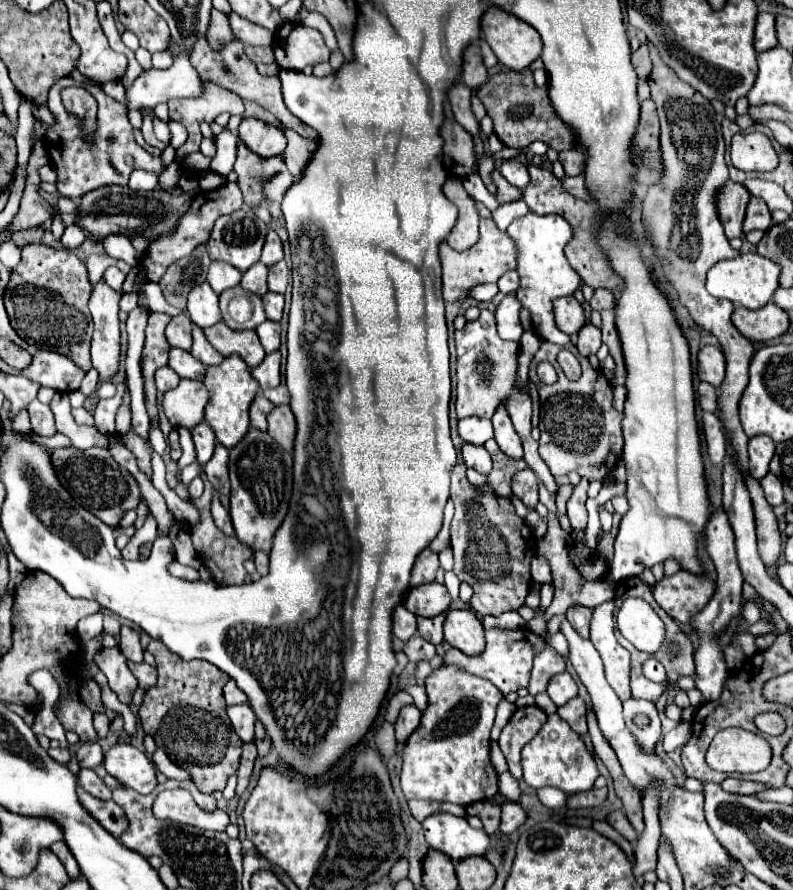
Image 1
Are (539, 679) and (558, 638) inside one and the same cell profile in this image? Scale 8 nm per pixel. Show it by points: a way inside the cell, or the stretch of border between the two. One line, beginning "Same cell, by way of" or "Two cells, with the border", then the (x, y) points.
Two cells, with the border (546, 643), (549, 643), (555, 649), (555, 651), (557, 651), (557, 653), (559, 653), (562, 657), (564, 657), (564, 659), (567, 660)

